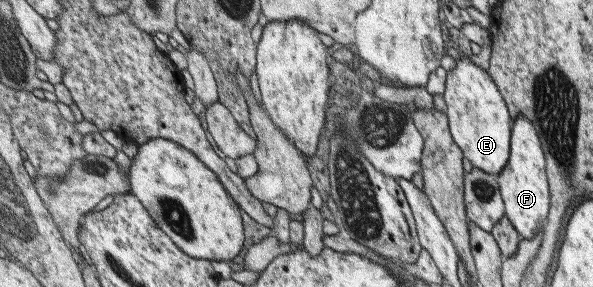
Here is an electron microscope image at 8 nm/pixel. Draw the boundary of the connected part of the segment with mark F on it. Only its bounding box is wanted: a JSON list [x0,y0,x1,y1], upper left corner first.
[498,117,549,240]

